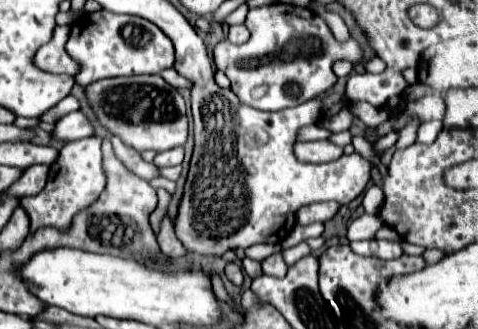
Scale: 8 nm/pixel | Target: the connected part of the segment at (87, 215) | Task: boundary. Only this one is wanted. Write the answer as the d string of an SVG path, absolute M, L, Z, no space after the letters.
M108 137L102 141L102 155L104 155L102 163L106 173L106 187L102 195L98 197L98 201L94 201L94 205L88 205L86 209L82 209L82 213L78 213L78 217L74 217L74 225L70 225L66 233L58 233L58 229L52 229L52 233L48 233L48 249L56 249L62 245L62 247L74 247L92 253L106 253L122 259L132 257L142 263L156 263L156 261L170 263L170 257L166 257L160 251L156 243L156 235L150 229L150 213L158 205L156 189L148 185L148 181L128 171L116 159Z

